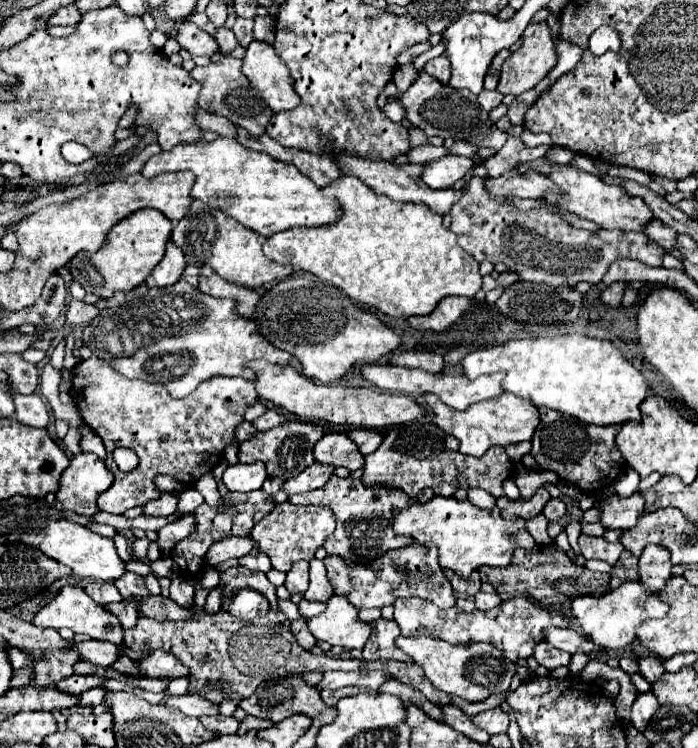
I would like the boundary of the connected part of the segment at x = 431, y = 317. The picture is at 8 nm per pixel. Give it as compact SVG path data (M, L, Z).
M447 296L437 304L437 308L431 314L412 316L408 321L413 328L417 328L418 325L418 328L425 328L425 330L445 330L469 308L469 304L471 304L469 298Z

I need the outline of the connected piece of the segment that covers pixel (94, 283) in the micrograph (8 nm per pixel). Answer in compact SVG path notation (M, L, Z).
M139 210L131 214L131 218L119 222L119 226L115 226L115 230L107 234L107 242L95 254L87 250L75 254L75 258L69 262L69 272L73 274L73 280L77 280L85 288L85 292L99 298L111 298L119 290L131 290L143 284L151 270L161 262L171 230L171 220L159 214L159 210Z

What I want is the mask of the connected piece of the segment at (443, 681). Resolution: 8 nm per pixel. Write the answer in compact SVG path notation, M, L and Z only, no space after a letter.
M399 636L397 646L413 658L415 664L419 664L425 670L425 676L431 680L431 684L447 694L461 696L469 702L481 702L491 694L507 692L511 678L515 674L515 664L507 662L499 650L495 650L491 644L483 642L471 642L471 644L449 644L445 640L435 640L427 636L419 638L403 638Z

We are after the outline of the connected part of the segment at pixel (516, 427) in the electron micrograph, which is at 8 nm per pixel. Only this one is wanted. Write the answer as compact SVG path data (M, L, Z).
M503 392L499 398L491 398L475 406L469 406L463 412L451 410L443 402L439 402L439 398L435 398L433 394L423 394L423 400L433 410L433 424L441 428L445 434L451 434L453 438L457 438L461 442L459 452L467 456L481 456L483 452L489 450L489 446L495 446L495 444L507 446L507 444L531 440L539 424L537 408L531 406L531 402L523 398L515 398L513 394L507 394L507 392Z

